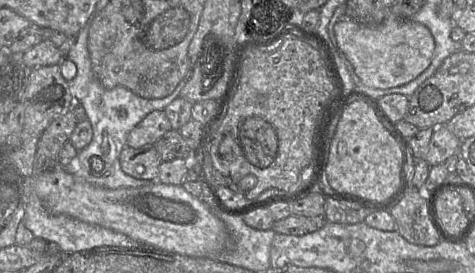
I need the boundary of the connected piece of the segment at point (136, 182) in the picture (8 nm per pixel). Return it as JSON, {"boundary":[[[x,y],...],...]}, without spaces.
{"boundary":[[[88,25],[75,37],[75,43],[59,64],[63,77],[67,80],[74,100],[85,109],[87,119],[93,127],[91,142],[79,150],[77,155],[64,167],[69,173],[84,179],[98,187],[118,189],[125,187],[145,186],[155,181],[136,179],[127,175],[121,168],[119,156],[126,146],[129,132],[149,113],[164,110],[174,99],[180,96],[186,79],[181,81],[175,90],[161,99],[144,99],[123,86],[105,89],[92,70],[88,50]]]}

